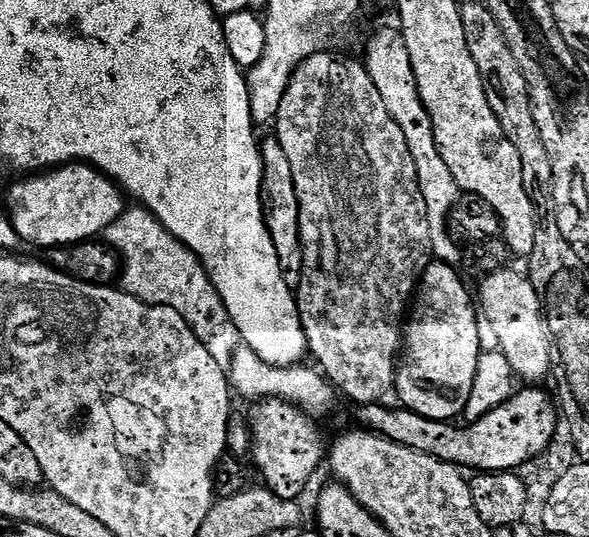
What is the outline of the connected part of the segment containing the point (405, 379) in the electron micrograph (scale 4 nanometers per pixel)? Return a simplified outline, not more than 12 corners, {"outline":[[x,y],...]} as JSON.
{"outline":[[430,262],[403,331],[395,395],[465,415],[483,354],[456,266]]}

